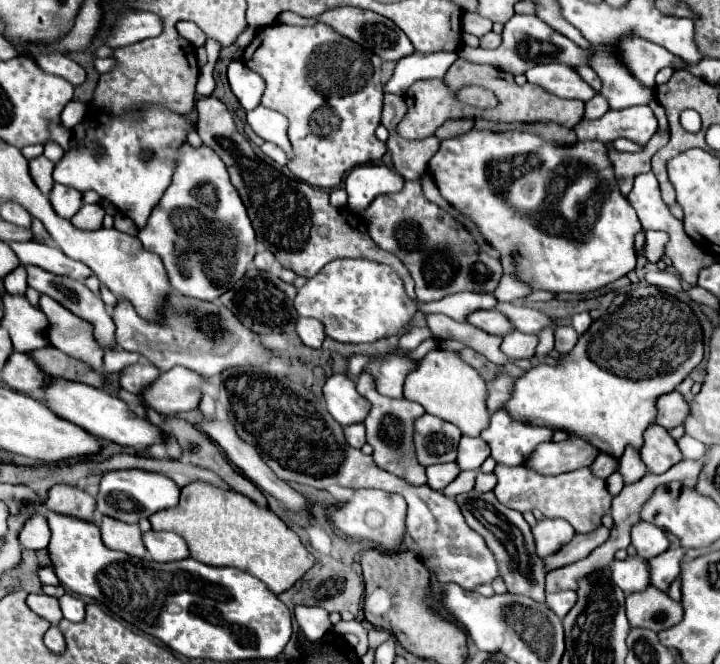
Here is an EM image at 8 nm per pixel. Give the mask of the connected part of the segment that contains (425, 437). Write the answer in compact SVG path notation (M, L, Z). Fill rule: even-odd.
M422 415L416 421L414 445L418 453L418 461L428 467L434 463L448 463L456 461L458 455L458 441L462 431L434 415Z

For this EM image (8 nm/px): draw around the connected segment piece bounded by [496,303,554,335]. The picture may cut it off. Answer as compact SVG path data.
M498 303L496 309L500 313L504 313L510 323L514 325L514 329L522 331L522 333L540 333L540 329L544 329L544 325L554 325L554 321L550 317L546 317L544 313L536 311L536 309L528 309L524 305L516 305L516 303Z

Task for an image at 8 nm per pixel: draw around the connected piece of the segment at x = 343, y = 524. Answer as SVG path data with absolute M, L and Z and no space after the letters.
M358 489L354 491L354 497L340 505L332 515L332 523L348 537L352 539L362 539L362 541L372 541L376 547L382 551L390 553L398 549L404 537L404 519L406 519L406 501L402 495L396 493L386 493L378 489Z

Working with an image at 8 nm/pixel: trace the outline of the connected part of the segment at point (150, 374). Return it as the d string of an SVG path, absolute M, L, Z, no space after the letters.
M130 365L120 373L120 387L130 393L142 393L148 385L152 385L160 377L160 369L154 365Z

